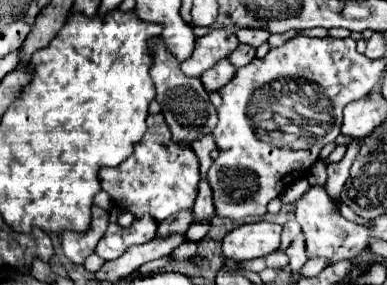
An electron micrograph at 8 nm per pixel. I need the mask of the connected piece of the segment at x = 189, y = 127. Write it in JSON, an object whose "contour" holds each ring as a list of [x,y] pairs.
{"contour":[[[158,37],[158,39],[152,39],[150,43],[152,43],[152,59],[154,59],[150,77],[156,85],[156,101],[162,105],[162,115],[166,117],[166,123],[172,131],[172,139],[192,143],[192,141],[204,137],[206,133],[210,133],[212,127],[218,123],[216,109],[210,103],[208,91],[204,91],[204,85],[200,83],[200,79],[186,77],[180,71],[180,63],[176,59],[172,59],[172,55],[166,51],[162,39]]]}

